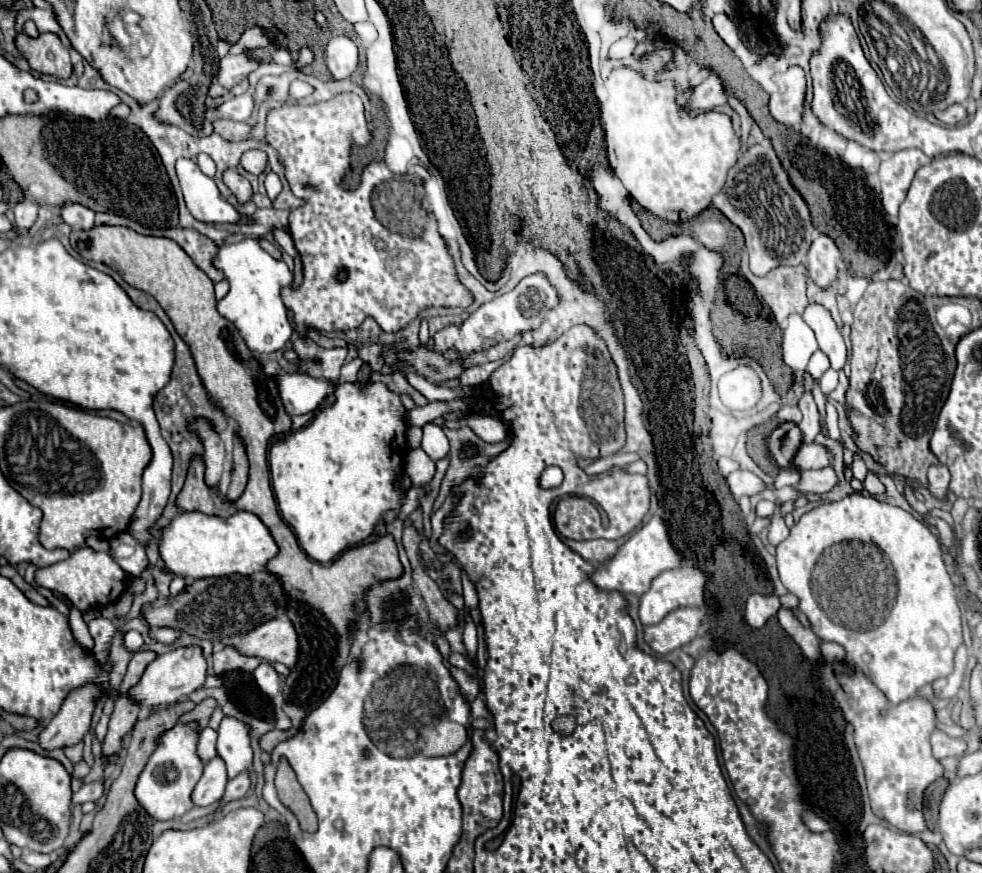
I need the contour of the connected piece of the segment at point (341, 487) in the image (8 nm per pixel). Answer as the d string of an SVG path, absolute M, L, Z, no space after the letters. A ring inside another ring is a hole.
M368 382L366 386L362 384L340 384L334 392L336 396L336 402L330 406L330 408L324 408L320 410L314 420L310 424L306 424L304 428L300 430L294 430L282 438L278 438L272 446L270 446L270 472L272 472L272 486L274 486L274 494L276 494L276 500L278 500L278 508L280 508L280 514L282 518L290 524L290 528L294 528L294 534L298 538L298 544L302 546L302 550L316 562L322 562L322 564L328 564L332 562L340 552L344 552L346 548L366 540L372 530L374 530L374 524L384 516L386 522L396 518L396 510L398 510L398 504L400 504L400 498L404 496L402 492L396 492L394 488L394 480L396 476L402 472L404 468L404 458L408 454L408 444L406 444L406 422L402 418L404 414L404 406L398 398L398 394L386 390L384 384L372 384Z

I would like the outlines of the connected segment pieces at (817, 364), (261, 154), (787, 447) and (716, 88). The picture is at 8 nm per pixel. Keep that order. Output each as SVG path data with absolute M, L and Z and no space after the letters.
M816 350L808 362L808 372L812 374L812 378L820 378L822 372L828 370L828 366L830 366L828 356L822 350Z
M258 148L244 152L242 158L240 158L240 166L242 166L246 172L254 174L254 176L262 174L264 168L266 168L266 152L264 152L264 150L258 150Z
M782 422L778 428L774 428L770 432L770 436L766 438L766 446L770 450L770 456L776 460L776 464L782 470L796 470L794 458L796 452L802 446L802 432L798 428L796 422Z
M712 74L694 90L688 106L694 106L698 110L716 110L724 106L726 100L728 100L728 92L724 80L718 74Z

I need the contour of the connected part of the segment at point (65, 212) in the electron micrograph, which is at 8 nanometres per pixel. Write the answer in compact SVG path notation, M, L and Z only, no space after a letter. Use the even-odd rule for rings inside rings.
M66 202L62 206L56 208L58 214L62 216L62 220L66 224L70 224L72 228L92 228L94 226L94 210L78 204L78 202Z

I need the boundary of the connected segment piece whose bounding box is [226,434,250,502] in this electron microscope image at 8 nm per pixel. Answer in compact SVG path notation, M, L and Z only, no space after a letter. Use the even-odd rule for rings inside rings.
M234 434L232 484L230 484L228 492L226 492L228 502L236 502L242 496L242 492L244 492L244 488L248 484L248 470L250 470L250 466L248 466L248 456L246 456L246 444L238 434Z

